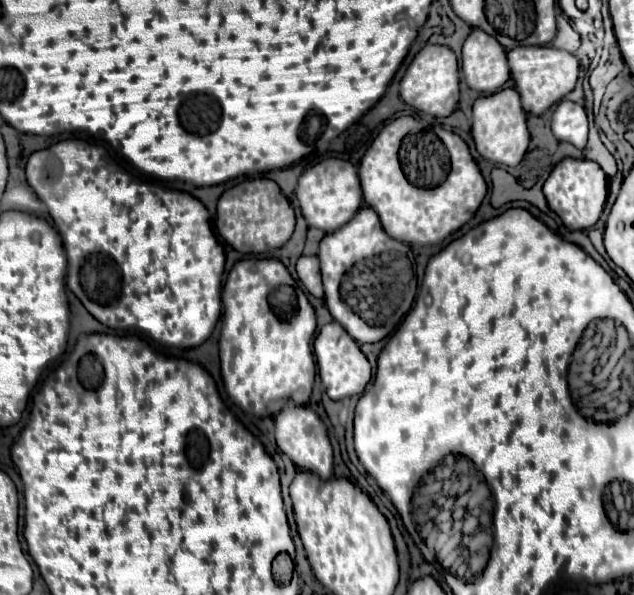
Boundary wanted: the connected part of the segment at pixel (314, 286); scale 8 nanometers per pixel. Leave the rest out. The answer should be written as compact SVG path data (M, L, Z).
M301 255L297 261L297 275L303 287L313 295L313 297L323 297L323 287L321 287L321 275L319 275L319 261L317 257L305 257Z

